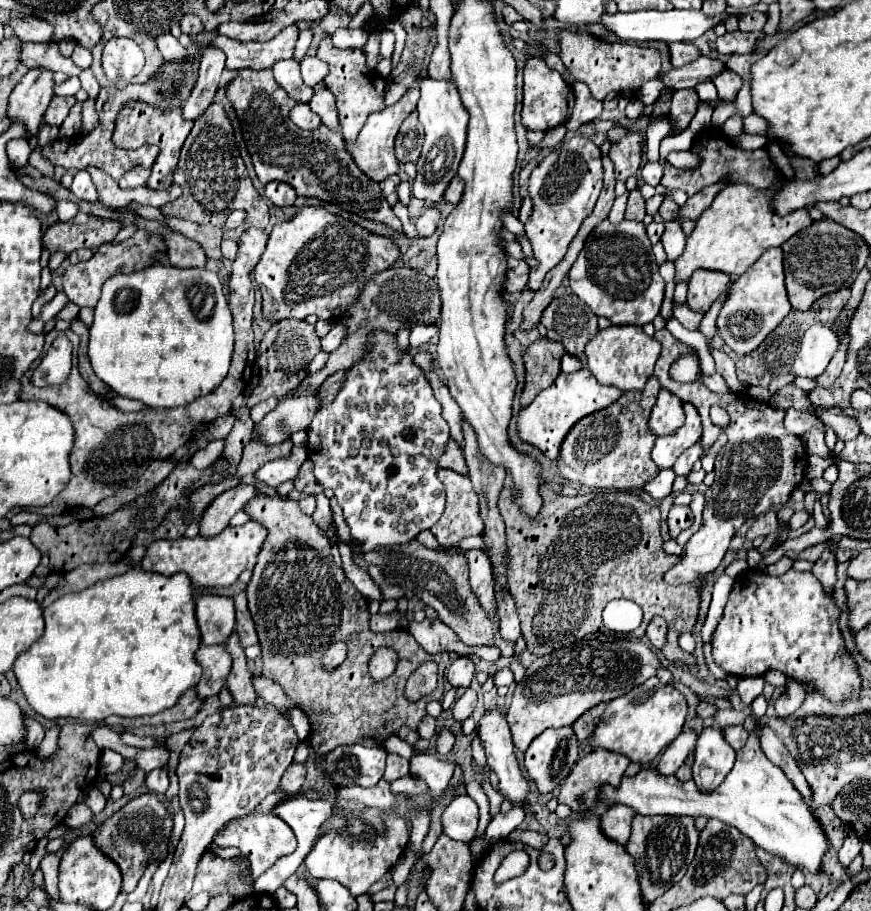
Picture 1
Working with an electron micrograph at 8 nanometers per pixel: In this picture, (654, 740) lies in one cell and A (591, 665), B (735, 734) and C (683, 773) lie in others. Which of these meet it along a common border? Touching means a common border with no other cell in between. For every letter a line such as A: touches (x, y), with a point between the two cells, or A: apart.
A: touches (631, 689)
B: apart
C: apart

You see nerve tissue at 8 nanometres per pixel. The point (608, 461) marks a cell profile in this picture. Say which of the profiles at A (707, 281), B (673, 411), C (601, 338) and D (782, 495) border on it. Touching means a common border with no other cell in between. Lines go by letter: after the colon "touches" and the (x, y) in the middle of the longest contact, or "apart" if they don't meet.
A: apart
B: touches (650, 413)
C: touches (638, 390)
D: touches (657, 380)

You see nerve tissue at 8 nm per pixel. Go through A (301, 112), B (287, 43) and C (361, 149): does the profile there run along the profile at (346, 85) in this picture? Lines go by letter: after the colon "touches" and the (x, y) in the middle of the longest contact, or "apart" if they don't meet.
A: apart
B: apart
C: touches (365, 122)

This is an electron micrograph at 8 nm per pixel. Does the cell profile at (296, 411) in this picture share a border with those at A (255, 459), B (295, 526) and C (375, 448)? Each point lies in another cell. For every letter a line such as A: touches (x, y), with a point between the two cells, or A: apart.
A: touches (274, 444)
B: apart
C: touches (312, 417)

